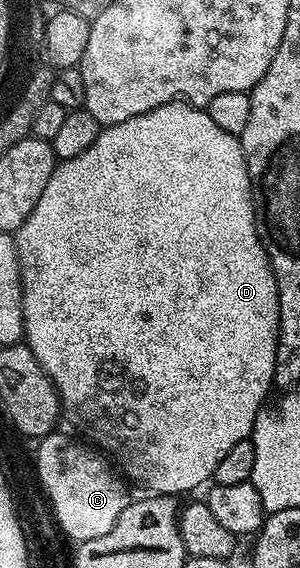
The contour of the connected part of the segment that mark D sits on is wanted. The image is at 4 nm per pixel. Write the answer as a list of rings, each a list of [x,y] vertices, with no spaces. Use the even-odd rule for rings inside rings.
[[[179,101],[165,103],[111,127],[102,127],[96,141],[92,141],[80,157],[64,159],[57,164],[31,215],[16,232],[18,263],[22,266],[25,346],[54,382],[63,412],[74,418],[75,425],[87,435],[85,438],[95,439],[99,448],[115,451],[121,474],[131,484],[139,483],[154,495],[179,497],[185,491],[196,490],[201,483],[209,484],[216,465],[220,465],[228,449],[232,449],[236,441],[251,438],[258,412],[265,404],[262,402],[274,387],[278,282],[266,250],[262,248],[262,238],[258,236],[255,210],[246,155],[242,152],[239,136],[224,133],[205,109]]]

